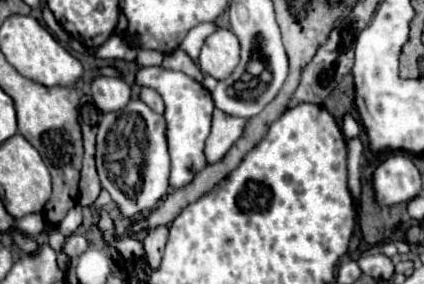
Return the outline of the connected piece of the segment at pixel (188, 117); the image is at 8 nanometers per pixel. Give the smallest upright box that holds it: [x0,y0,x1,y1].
[137,66,215,188]

